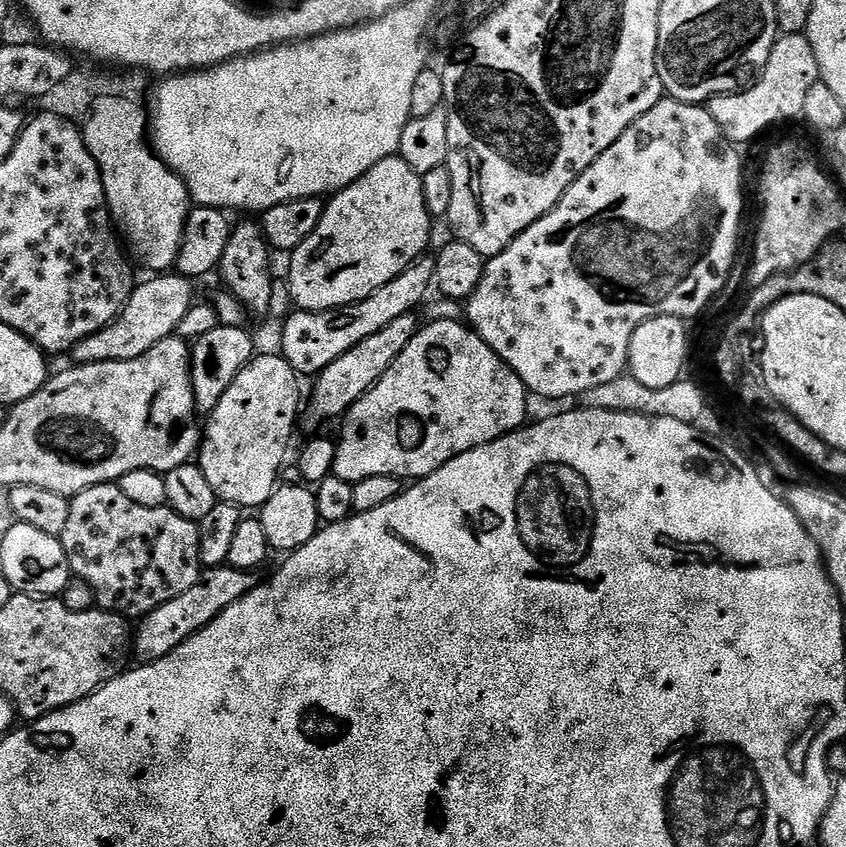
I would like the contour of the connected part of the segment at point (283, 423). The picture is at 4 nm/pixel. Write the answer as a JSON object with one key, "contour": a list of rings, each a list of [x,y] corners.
{"contour":[[[275,354],[276,356],[260,356],[257,355],[251,362],[245,366],[238,374],[238,378],[234,378],[234,382],[230,382],[230,390],[226,390],[226,394],[222,394],[222,402],[218,402],[218,406],[214,406],[214,410],[207,417],[208,428],[203,429],[202,443],[198,449],[198,463],[202,474],[206,474],[206,479],[210,481],[210,487],[214,490],[217,501],[225,504],[236,504],[242,510],[259,510],[263,508],[264,504],[270,498],[270,494],[278,487],[280,480],[280,470],[284,467],[288,456],[288,443],[292,440],[292,427],[297,427],[298,417],[302,412],[302,398],[300,402],[300,383],[301,377],[290,366],[290,362],[286,362],[283,355]]]}

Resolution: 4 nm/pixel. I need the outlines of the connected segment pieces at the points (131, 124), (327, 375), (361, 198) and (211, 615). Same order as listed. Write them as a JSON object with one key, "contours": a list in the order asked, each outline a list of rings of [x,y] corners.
{"contours":[[[[99,97],[82,121],[82,131],[86,150],[100,167],[112,223],[131,259],[149,268],[149,273],[167,273],[180,253],[190,197],[180,175],[161,162],[150,147],[145,105],[121,97]]],[[[413,313],[402,315],[397,321],[390,322],[385,329],[379,330],[378,334],[372,334],[364,338],[362,342],[341,356],[336,358],[330,366],[321,371],[315,379],[312,396],[306,402],[302,414],[302,428],[308,434],[315,433],[322,422],[328,418],[340,418],[352,408],[354,402],[362,397],[380,380],[390,365],[396,360],[398,354],[406,348],[418,331],[417,317]]],[[[399,155],[378,162],[358,182],[335,193],[325,203],[324,213],[314,226],[314,234],[306,238],[292,253],[288,264],[286,283],[292,303],[305,312],[330,312],[347,304],[357,304],[374,290],[382,290],[386,282],[394,282],[409,266],[415,264],[429,251],[428,243],[432,240],[434,218],[426,210],[426,198],[422,198],[421,173],[415,172]]],[[[227,566],[204,568],[200,573],[199,582],[190,586],[186,594],[170,598],[170,602],[158,606],[158,610],[154,610],[139,621],[140,628],[138,624],[134,632],[135,659],[138,658],[140,664],[152,664],[156,660],[166,658],[166,654],[182,646],[182,642],[198,634],[198,630],[202,630],[207,624],[214,622],[214,618],[218,618],[218,614],[222,614],[226,606],[234,606],[238,598],[242,598],[251,588],[255,588],[258,580],[254,577],[252,572],[243,572]]]]}

